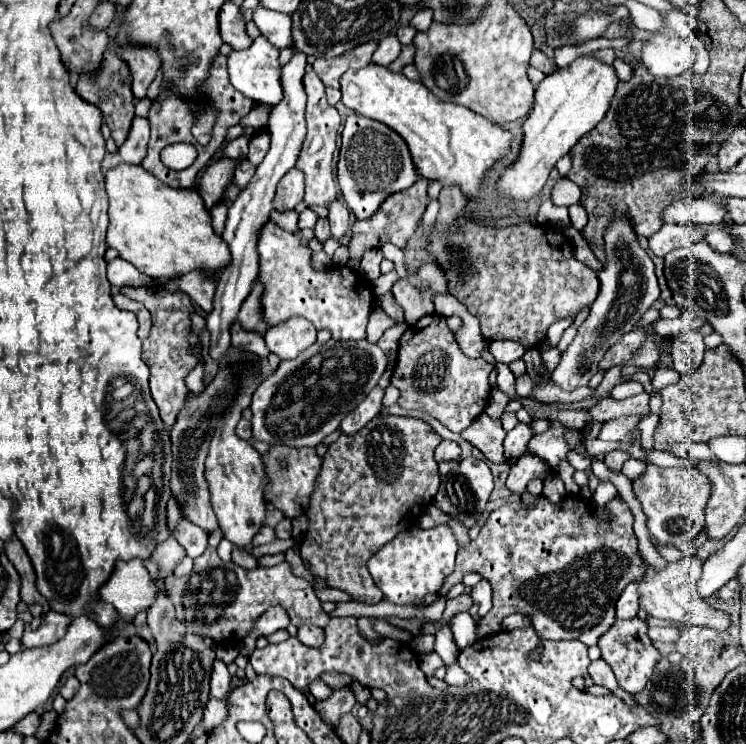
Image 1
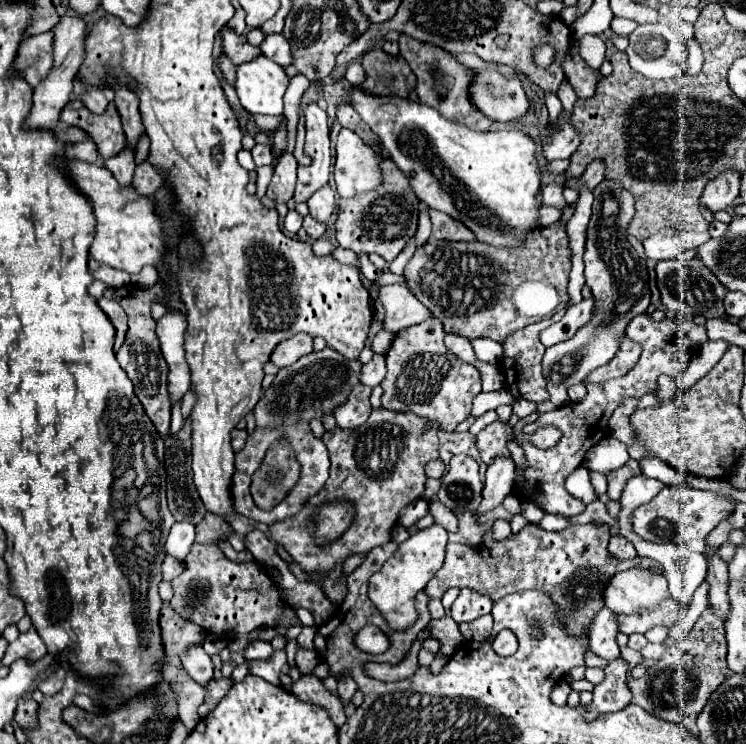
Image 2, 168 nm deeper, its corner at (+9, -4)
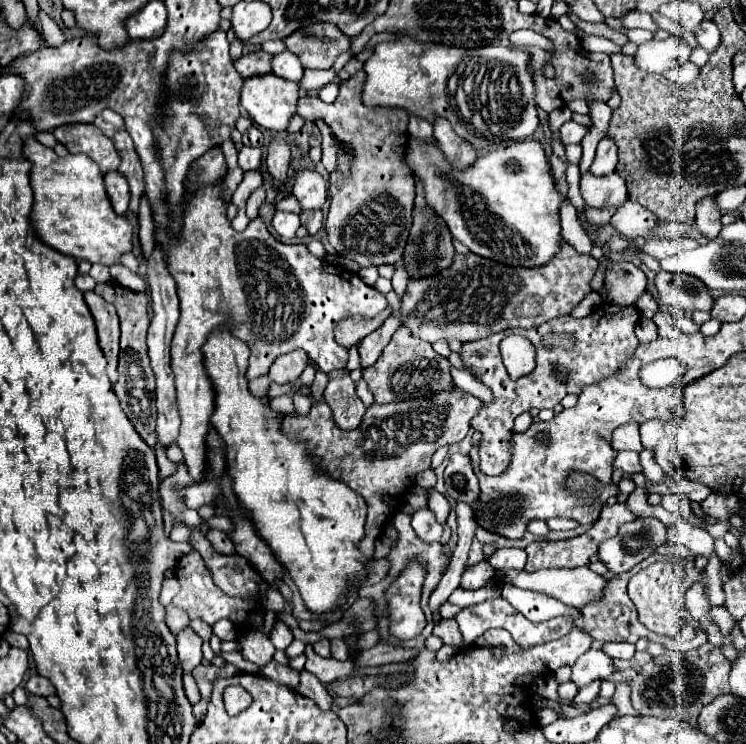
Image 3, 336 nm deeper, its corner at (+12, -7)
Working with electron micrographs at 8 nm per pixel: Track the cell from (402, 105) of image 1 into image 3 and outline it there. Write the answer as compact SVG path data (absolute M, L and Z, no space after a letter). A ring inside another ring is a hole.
M410 137L404 163L424 183L426 205L446 221L452 237L472 253L514 267L538 267L556 255L560 245L558 215L562 197L538 141L524 139L488 151L472 167L456 171L444 159L436 139L424 141Z

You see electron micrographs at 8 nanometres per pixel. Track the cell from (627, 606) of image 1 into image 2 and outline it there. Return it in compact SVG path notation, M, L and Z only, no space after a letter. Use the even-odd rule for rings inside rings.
M607 608L599 610L589 624L591 652L603 660L617 660L619 658L619 646L615 642L617 632L619 630L615 628L615 612Z

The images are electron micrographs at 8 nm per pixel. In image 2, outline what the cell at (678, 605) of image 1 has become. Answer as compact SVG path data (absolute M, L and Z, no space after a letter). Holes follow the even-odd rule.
M631 568L611 576L603 592L603 604L613 612L631 614L635 610L651 608L667 596L669 584L665 576L657 576L641 568Z

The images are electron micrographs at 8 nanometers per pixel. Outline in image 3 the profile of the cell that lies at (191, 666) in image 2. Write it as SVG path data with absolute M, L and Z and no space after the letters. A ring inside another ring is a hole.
M188 627L176 635L178 661L184 673L192 673L194 667L202 663L202 639Z

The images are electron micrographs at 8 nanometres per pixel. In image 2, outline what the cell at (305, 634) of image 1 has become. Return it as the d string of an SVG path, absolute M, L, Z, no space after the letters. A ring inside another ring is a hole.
M297 650L297 654L295 654L295 664L297 664L297 668L299 668L299 672L301 672L303 676L313 674L315 666L319 664L319 662L317 662L317 652Z

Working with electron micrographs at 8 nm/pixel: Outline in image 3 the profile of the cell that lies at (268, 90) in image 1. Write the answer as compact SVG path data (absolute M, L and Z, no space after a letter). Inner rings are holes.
M274 73L244 79L240 105L252 121L270 131L284 131L296 113L298 83L280 79Z

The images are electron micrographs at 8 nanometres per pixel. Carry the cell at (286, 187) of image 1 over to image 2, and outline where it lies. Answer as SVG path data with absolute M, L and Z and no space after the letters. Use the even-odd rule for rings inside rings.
M283 154L275 164L275 172L267 188L267 198L275 202L287 202L293 196L295 180L297 180L297 162L293 154Z

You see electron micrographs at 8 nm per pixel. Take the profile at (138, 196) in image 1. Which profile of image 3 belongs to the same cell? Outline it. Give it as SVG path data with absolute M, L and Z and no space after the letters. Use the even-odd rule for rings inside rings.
M34 137L24 141L24 157L32 161L30 171L30 183L34 189L34 207L32 207L32 223L36 235L54 247L56 251L70 255L78 261L86 259L90 263L104 263L104 265L118 265L120 257L124 253L132 251L132 235L134 227L126 215L116 215L106 187L104 187L104 175L96 167L96 163L88 155L66 155L58 157L54 149L48 149L40 145Z

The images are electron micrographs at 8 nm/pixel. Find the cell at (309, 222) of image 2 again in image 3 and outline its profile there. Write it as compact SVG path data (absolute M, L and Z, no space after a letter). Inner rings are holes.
M302 211L300 213L300 221L308 229L310 235L316 235L322 229L324 215L322 215L322 211Z

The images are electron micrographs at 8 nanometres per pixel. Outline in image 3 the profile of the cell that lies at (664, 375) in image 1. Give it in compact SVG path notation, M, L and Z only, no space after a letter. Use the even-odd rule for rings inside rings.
M626 423L620 425L614 431L612 437L612 447L614 449L630 449L630 451L642 451L642 443L640 443L640 433L638 433L638 423Z

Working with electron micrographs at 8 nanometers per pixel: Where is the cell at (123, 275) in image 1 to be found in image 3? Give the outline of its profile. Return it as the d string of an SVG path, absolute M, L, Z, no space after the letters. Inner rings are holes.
M92 265L90 269L90 277L94 277L96 283L110 283L112 277L110 277L110 271L106 265Z

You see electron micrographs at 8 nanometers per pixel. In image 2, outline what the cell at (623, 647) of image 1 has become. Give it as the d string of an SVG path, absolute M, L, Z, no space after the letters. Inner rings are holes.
M621 658L605 666L605 680L595 686L593 700L585 712L585 720L593 722L603 714L619 712L631 702L631 690L627 686L627 662Z

